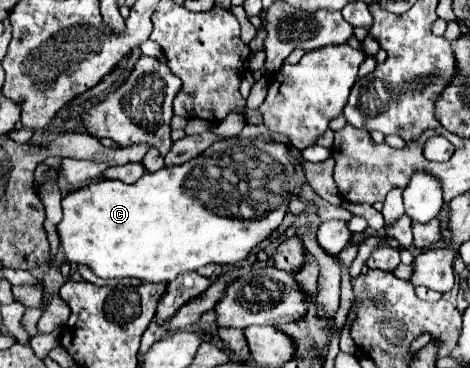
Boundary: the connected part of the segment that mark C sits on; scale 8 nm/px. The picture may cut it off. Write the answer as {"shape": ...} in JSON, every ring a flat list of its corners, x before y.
{"shape":[[230,137,230,139,216,141,204,153,200,153,200,157,194,157,194,159,182,163,182,165,164,167,164,169,160,169,156,173,144,173,132,185,126,185,122,181,104,181,104,179,100,181,100,179,96,179,88,187,82,187,78,191,68,193,62,199,64,219,58,225,58,237,60,237,60,243,62,243,62,249,66,253,68,263,86,263,102,279,136,277,136,279,148,281,148,283,168,283,168,281,174,281,180,273,196,271,198,267,204,267,204,265,210,265,210,263,226,265,226,263,244,261,258,243,268,239,278,229,278,225,282,223,282,219,284,219,284,215,288,211,288,203,292,201,292,195,294,195,296,187,298,187,298,181,296,181,296,173,294,173,294,163,288,159,288,149,286,149,284,143,264,141,260,137,250,137,250,139]]}

